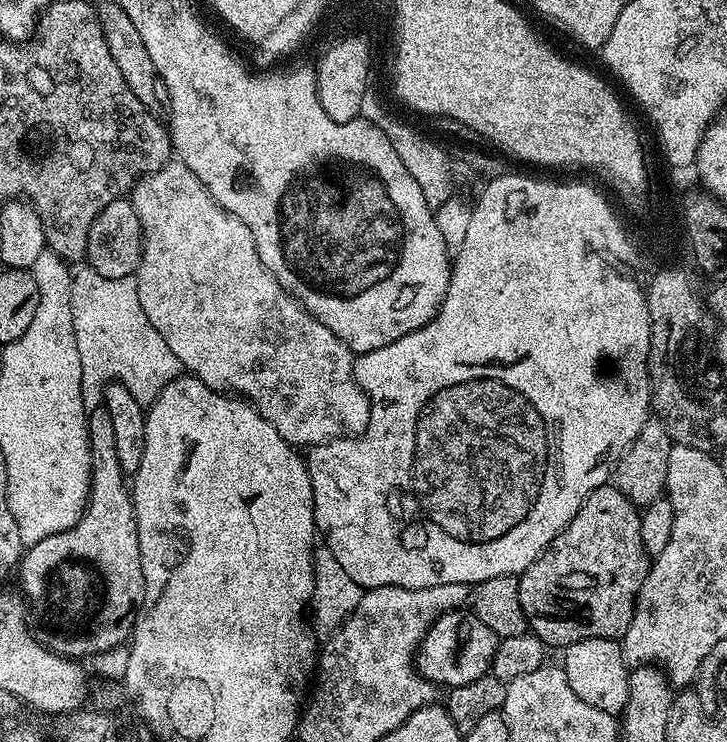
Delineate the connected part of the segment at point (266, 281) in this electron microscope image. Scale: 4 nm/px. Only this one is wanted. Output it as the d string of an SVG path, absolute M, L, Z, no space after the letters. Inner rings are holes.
M169 162L162 166L162 170L151 172L141 178L133 186L130 199L134 210L138 214L138 222L142 226L144 235L144 253L140 259L140 268L136 271L135 282L138 290L138 302L142 302L142 310L146 310L146 318L150 318L150 326L162 334L166 346L170 346L174 358L178 358L181 369L187 370L191 375L197 376L203 384L216 389L217 392L235 394L254 407L286 438L293 446L300 444L312 444L320 446L325 442L331 442L337 438L352 438L364 431L368 426L368 419L372 417L372 405L368 403L368 396L360 388L354 375L354 353L347 348L318 318L314 318L303 306L287 292L266 270L262 258L258 258L258 250L254 246L254 234L234 214L230 214L218 201L206 190L203 182L185 166L179 162Z

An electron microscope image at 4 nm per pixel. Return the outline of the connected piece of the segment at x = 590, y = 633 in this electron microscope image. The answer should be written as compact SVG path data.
M611 483L596 488L582 502L578 514L527 570L519 575L518 598L530 621L530 631L549 649L563 650L582 638L606 638L619 641L630 626L636 595L650 567L648 551L642 546L641 509Z

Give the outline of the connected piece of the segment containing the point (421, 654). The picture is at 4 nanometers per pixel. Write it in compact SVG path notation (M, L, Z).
M450 610L440 616L425 634L417 648L414 666L421 676L439 687L453 689L469 685L489 673L499 641L499 636L471 612Z

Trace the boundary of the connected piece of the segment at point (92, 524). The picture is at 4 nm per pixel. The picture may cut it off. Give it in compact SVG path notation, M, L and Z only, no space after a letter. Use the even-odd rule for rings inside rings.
M102 406L88 412L88 446L92 455L92 490L82 518L70 530L50 534L50 538L42 538L42 542L31 545L21 555L18 565L19 591L26 597L36 641L59 656L69 658L91 658L100 652L121 647L129 639L130 621L141 611L140 603L146 595L132 493L126 483L126 473L122 466L118 466L110 414L106 414Z

